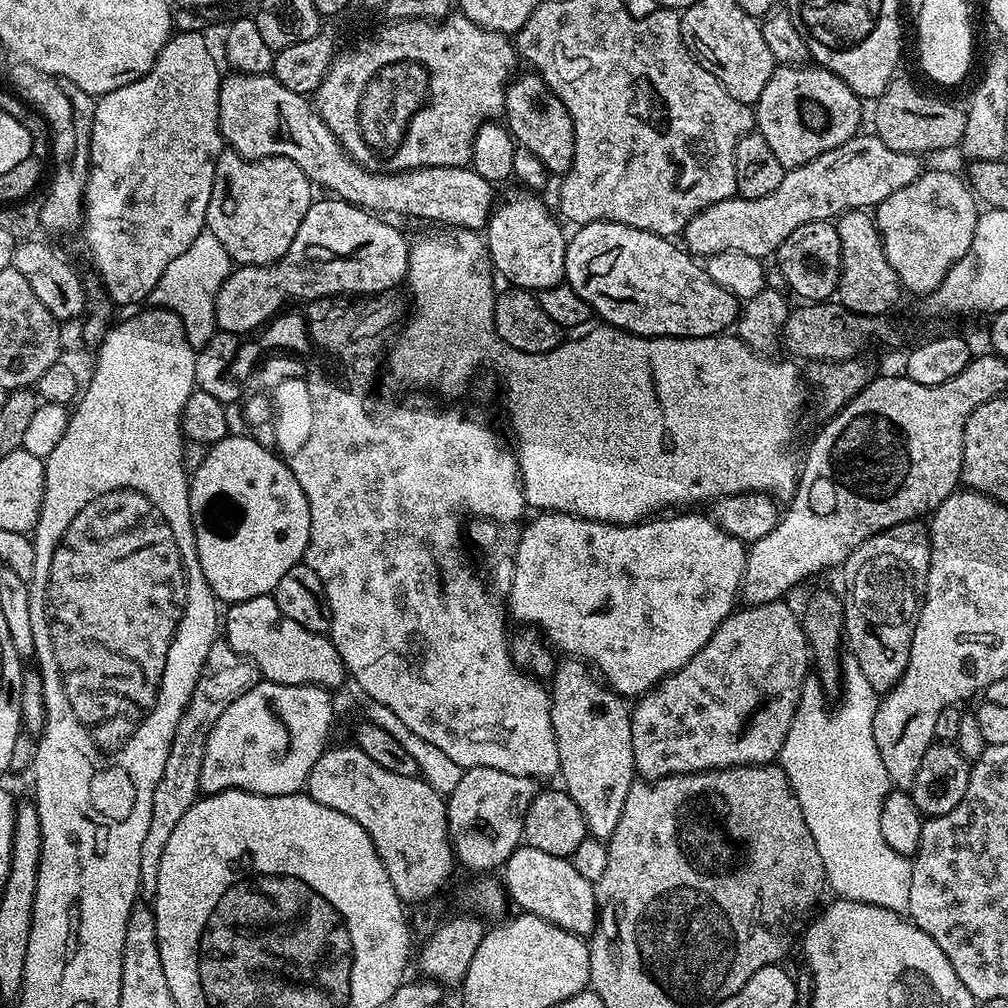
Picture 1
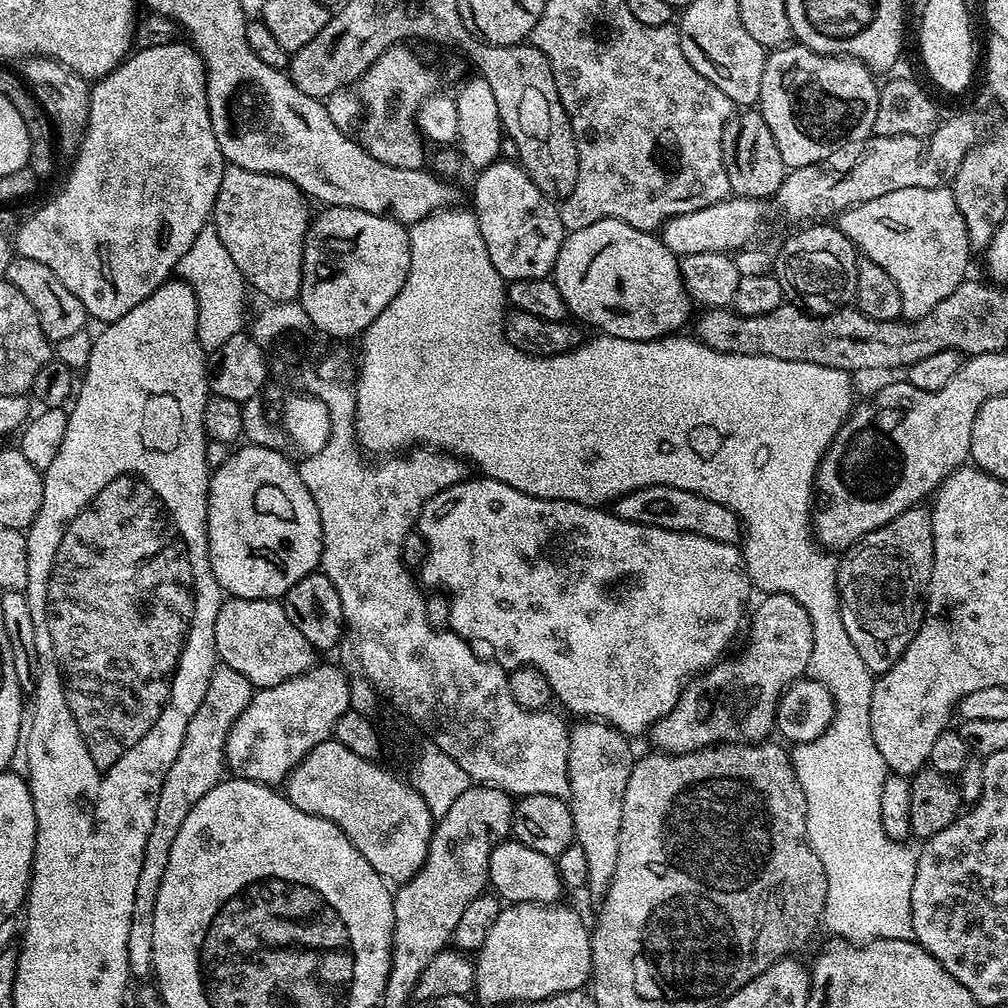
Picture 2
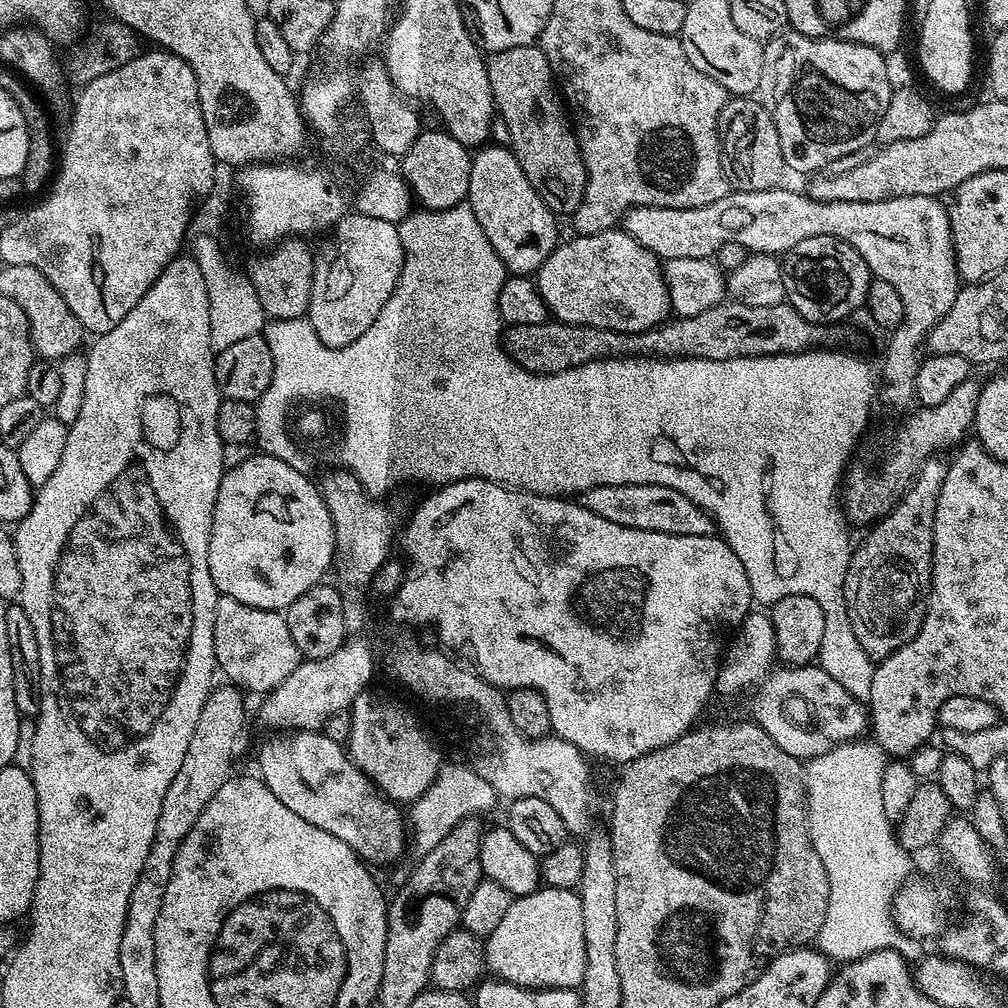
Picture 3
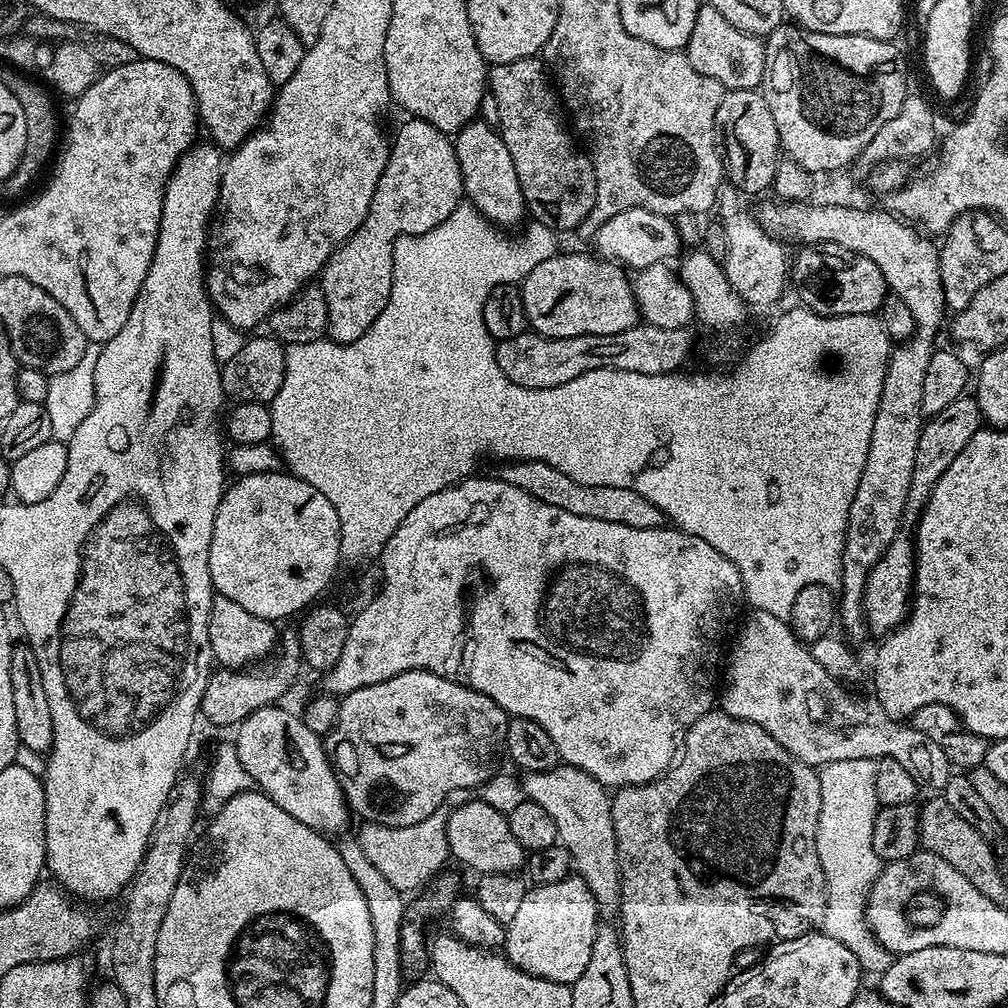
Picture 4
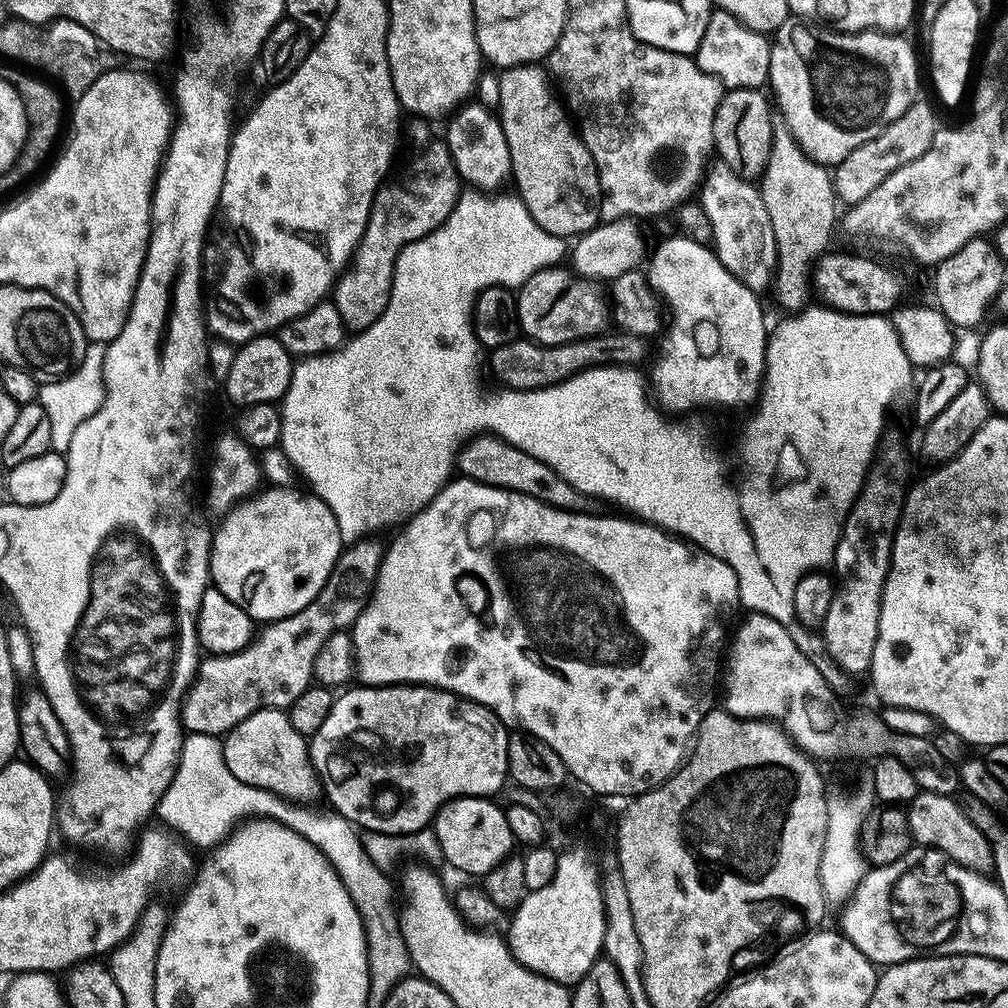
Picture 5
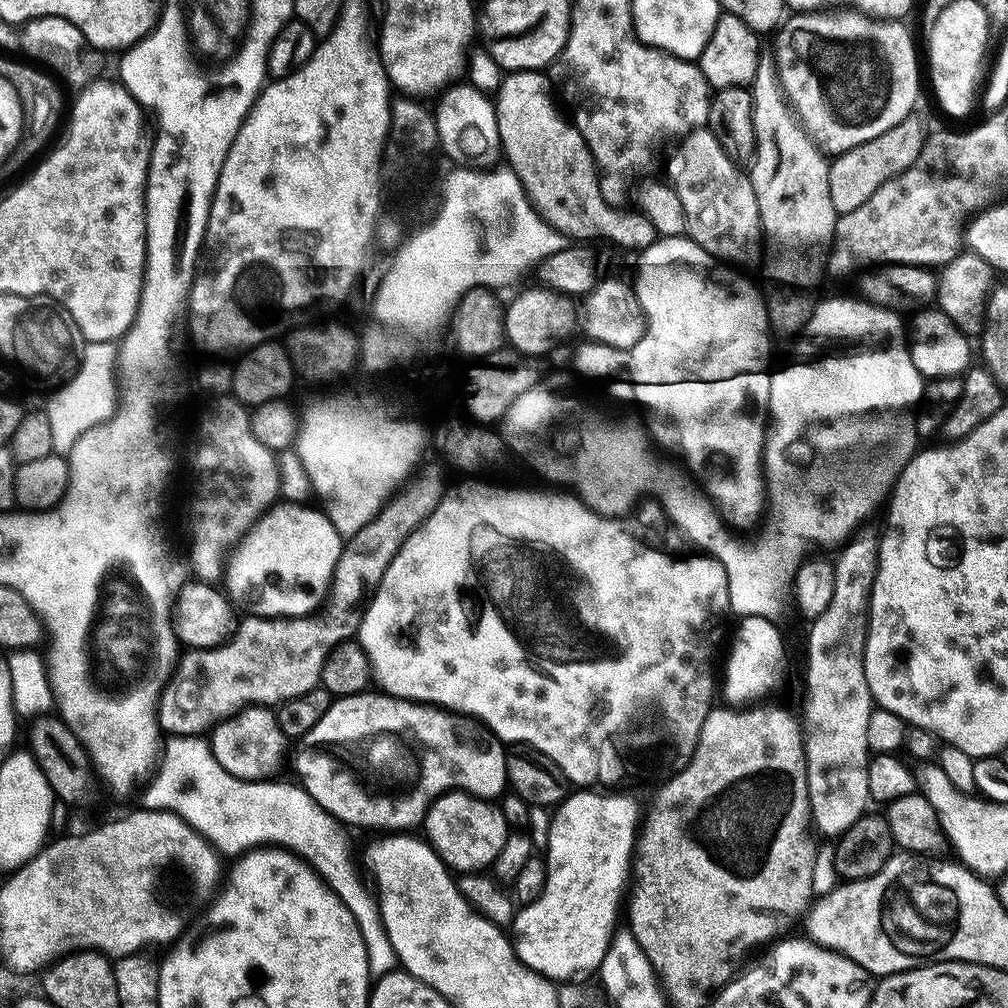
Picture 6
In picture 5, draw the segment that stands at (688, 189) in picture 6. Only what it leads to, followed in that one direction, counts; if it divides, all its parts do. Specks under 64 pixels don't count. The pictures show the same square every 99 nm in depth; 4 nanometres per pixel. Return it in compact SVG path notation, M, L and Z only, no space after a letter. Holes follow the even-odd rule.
M723 162L707 169L702 183L698 188L698 203L704 212L704 217L712 227L711 247L716 256L750 291L760 294L763 288L773 283L776 274L776 243L774 242L774 230L770 226L770 214L766 214L766 202L762 202L760 189L751 180L744 180L734 170L730 170Z

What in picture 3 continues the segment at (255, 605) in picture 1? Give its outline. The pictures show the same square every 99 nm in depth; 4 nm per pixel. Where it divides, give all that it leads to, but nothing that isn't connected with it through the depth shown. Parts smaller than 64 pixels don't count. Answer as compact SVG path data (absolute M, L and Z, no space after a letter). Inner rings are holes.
M220 596L216 602L214 614L214 654L221 673L225 672L227 679L245 693L260 692L267 694L277 688L301 662L298 646L294 646L294 638L290 638L290 626L286 626L283 611L275 608L251 608L229 596Z

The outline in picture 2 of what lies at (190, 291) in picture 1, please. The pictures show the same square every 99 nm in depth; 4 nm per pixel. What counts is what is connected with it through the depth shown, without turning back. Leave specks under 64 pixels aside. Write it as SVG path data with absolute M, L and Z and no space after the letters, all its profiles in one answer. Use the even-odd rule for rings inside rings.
M215 227L203 228L194 238L194 246L186 250L186 254L176 263L179 279L189 284L196 292L198 302L198 336L205 353L219 353L220 347L234 334L245 331L244 325L244 275L234 266L234 258L222 246L222 238L218 238Z

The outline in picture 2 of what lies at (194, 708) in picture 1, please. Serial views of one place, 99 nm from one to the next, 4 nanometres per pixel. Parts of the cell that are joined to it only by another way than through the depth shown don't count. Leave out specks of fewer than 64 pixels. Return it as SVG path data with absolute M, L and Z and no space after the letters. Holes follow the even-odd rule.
M217 667L210 678L210 686L206 686L206 698L202 706L190 718L186 726L186 738L182 738L182 750L178 750L178 758L174 758L174 766L166 774L162 782L162 790L158 794L158 810L154 810L154 826L150 829L150 838L146 838L146 854L142 854L142 870L138 874L138 890L134 890L134 914L130 918L130 942L128 943L128 971L133 977L149 975L152 972L152 955L154 954L154 906L158 898L158 886L162 886L162 874L166 874L166 862L170 862L170 846L174 846L174 838L178 838L178 830L182 830L182 822L186 822L186 814L198 806L201 798L206 798L210 790L226 776L224 763L224 747L226 738L234 726L234 722L250 706L254 685L238 670Z

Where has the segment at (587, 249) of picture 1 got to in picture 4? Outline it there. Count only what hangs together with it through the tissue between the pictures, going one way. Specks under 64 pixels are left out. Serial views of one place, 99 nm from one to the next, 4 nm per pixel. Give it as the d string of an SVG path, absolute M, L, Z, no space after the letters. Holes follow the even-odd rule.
M563 252L538 262L538 266L534 266L534 270L530 270L530 274L526 274L519 285L528 328L540 336L550 338L574 338L586 334L613 336L633 328L640 320L640 310L636 306L636 295L632 293L629 273L616 261L605 260L596 254L587 256L584 252Z

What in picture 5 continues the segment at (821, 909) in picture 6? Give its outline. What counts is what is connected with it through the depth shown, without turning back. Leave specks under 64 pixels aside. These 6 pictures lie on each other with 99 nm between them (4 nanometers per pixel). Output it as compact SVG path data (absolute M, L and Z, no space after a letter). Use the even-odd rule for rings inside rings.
M916 846L908 849L906 854L902 854L902 858L898 858L898 862L890 862L881 868L873 867L871 870L865 871L860 883L856 885L851 896L848 897L843 905L844 913L840 916L839 927L844 933L844 937L850 942L854 942L854 946L858 946L858 950L862 950L862 954L866 954L866 958L877 966L887 966L889 964L901 964L910 960L910 948L906 948L900 938L896 936L894 928L890 926L888 920L888 888L892 884L892 880L908 866L912 864L916 858Z

